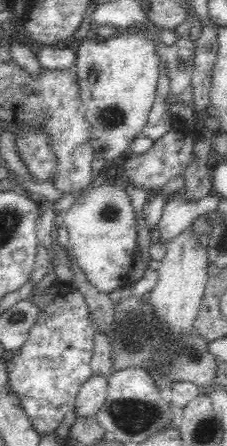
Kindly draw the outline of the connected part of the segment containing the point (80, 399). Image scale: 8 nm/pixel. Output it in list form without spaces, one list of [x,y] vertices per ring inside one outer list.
[[[92,375],[89,377],[76,398],[74,406],[75,418],[89,419],[96,415],[99,408],[103,407],[108,391],[108,375]]]

